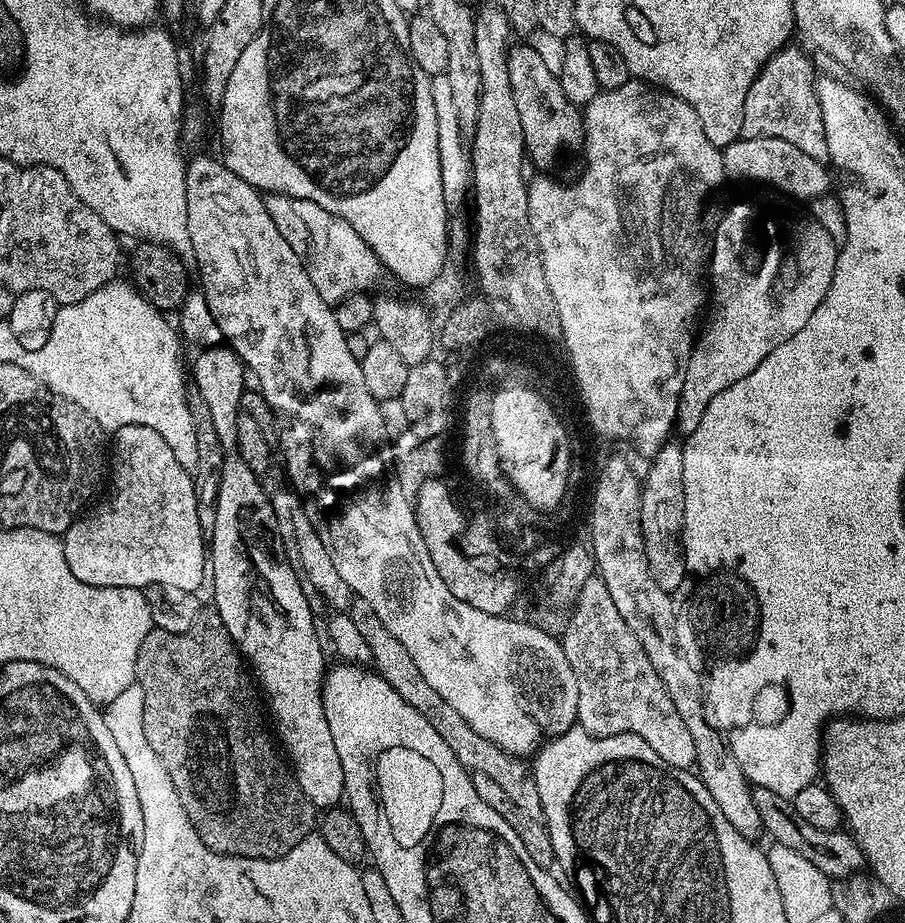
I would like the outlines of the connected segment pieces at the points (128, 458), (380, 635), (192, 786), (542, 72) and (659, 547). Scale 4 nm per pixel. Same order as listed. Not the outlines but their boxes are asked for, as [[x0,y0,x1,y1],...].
[[62,426,206,593],[348,598,544,820],[135,622,318,860],[508,43,584,169],[640,442,686,594]]

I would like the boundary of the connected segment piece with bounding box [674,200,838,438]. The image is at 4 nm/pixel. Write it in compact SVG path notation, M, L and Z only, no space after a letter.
M740 200L729 208L727 205L712 233L710 307L692 345L690 362L686 362L686 378L676 411L674 428L677 433L681 432L681 437L687 438L698 430L698 422L702 422L702 414L706 414L706 406L714 394L726 390L726 386L734 386L738 378L746 378L770 350L778 350L782 342L794 338L794 334L810 322L810 314L818 310L822 298L826 298L826 290L830 290L837 251L838 245L811 215L803 216L776 204L751 204L748 200Z

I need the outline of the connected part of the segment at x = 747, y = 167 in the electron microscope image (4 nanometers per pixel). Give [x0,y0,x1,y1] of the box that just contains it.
[722,138,828,202]

